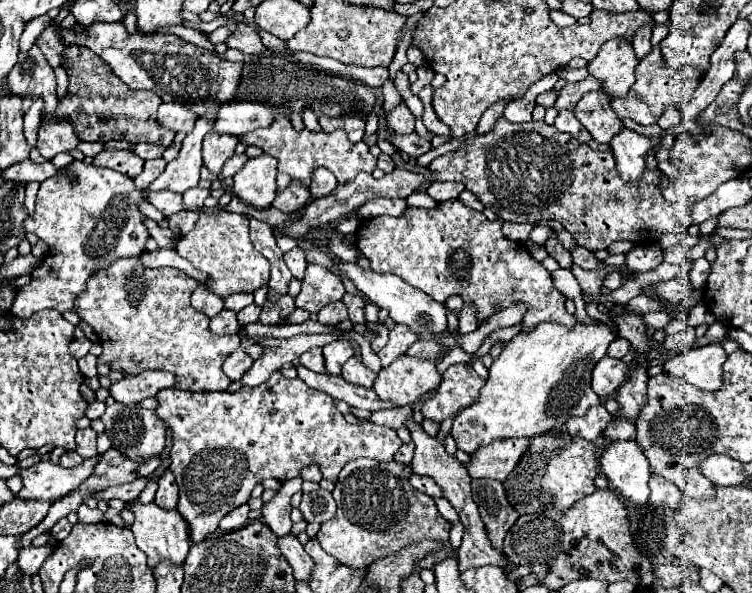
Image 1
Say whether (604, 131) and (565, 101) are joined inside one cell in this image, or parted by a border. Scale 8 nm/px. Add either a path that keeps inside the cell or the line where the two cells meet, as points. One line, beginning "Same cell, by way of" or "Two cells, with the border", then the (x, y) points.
Two cells, with the border (573, 109), (575, 109), (577, 102), (579, 102), (579, 100), (581, 100), (581, 98), (585, 94), (587, 94), (587, 92), (600, 91)

